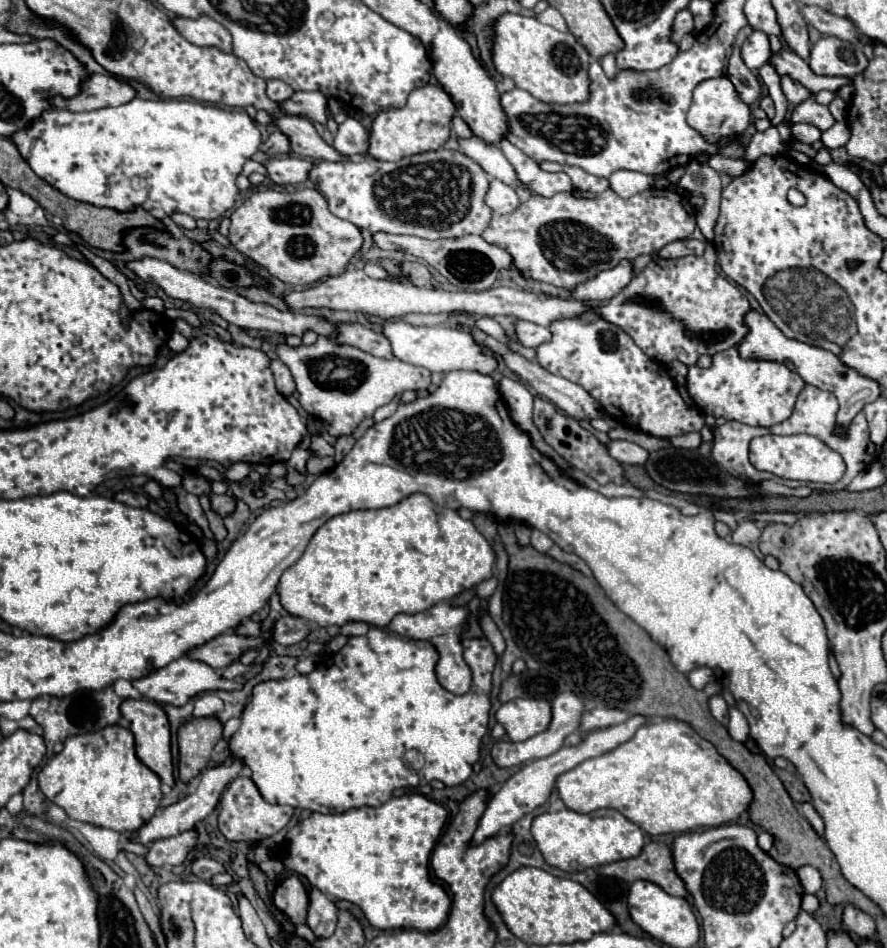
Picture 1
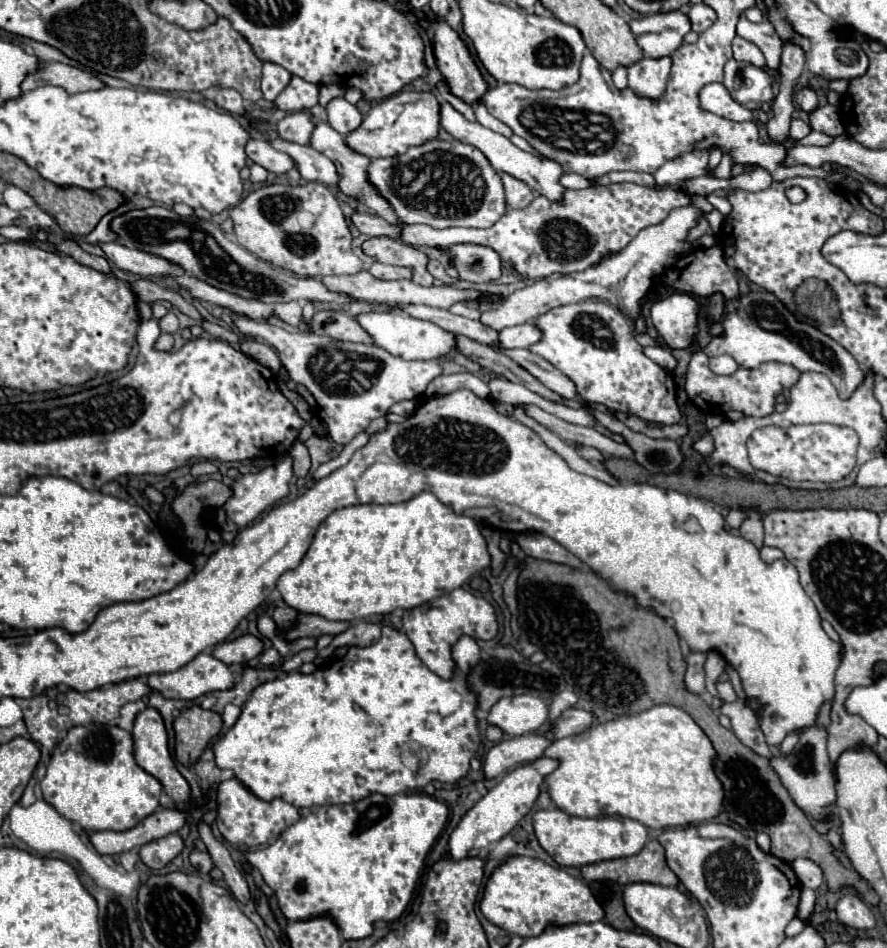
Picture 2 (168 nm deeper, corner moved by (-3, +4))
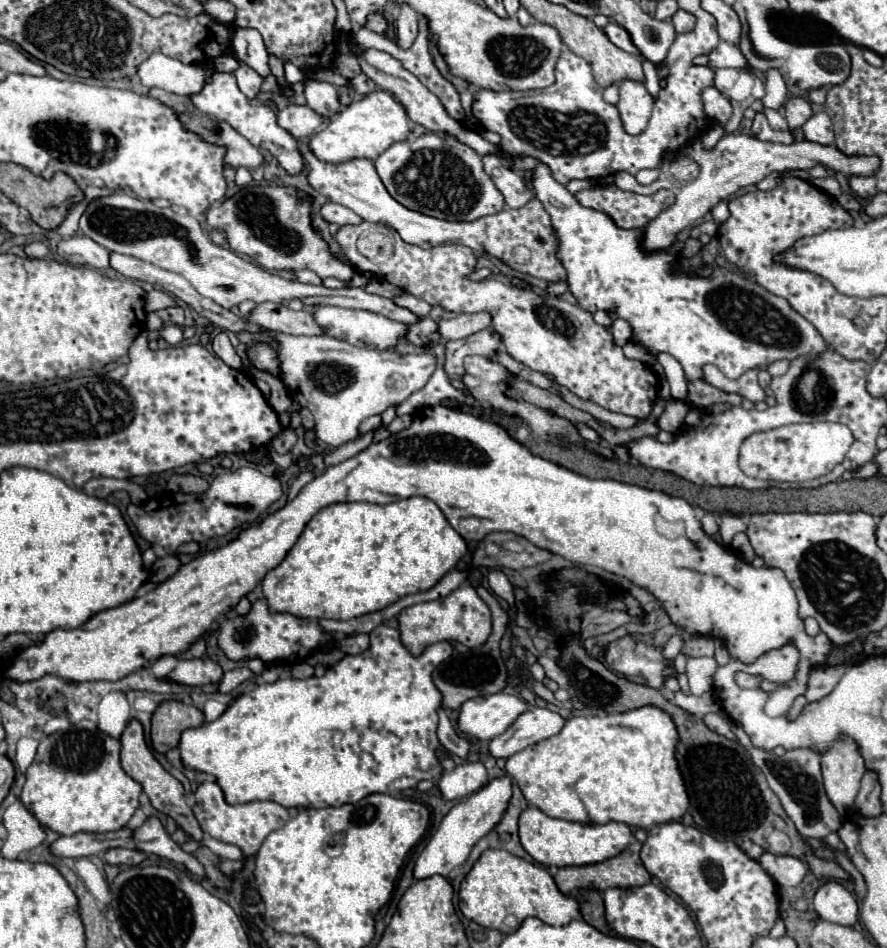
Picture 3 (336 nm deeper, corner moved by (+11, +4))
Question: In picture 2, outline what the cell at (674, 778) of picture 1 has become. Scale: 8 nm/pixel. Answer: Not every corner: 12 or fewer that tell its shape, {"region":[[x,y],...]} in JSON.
{"region":[[656,705],[554,741],[558,809],[710,821],[716,749]]}

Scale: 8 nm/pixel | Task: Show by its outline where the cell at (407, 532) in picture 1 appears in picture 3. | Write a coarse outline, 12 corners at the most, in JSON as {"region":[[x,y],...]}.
{"region":[[426,497],[318,511],[262,579],[300,619],[432,589],[466,553]]}

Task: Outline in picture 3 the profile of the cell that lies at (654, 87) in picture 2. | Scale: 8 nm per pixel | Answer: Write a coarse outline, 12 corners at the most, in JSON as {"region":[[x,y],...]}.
{"region":[[638,81],[620,83],[618,111],[628,135],[640,135],[654,99]]}

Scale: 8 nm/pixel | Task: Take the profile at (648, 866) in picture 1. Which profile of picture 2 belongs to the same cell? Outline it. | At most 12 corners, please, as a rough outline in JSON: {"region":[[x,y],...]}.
{"region":[[654,839],[626,859],[582,867],[586,881],[658,883],[680,881]]}

